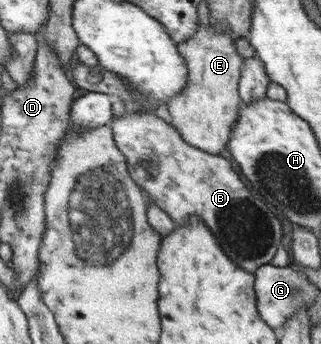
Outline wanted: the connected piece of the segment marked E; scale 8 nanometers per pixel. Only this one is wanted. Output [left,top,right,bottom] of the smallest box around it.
[168,23,244,155]

